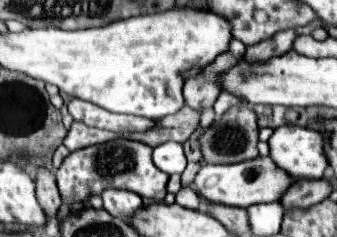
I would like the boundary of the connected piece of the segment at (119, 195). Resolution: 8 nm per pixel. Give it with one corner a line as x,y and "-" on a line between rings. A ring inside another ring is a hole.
107,188
105,192
101,192
101,198
103,198
105,210
117,218
131,216
143,204
139,194
129,190
119,190
119,188

